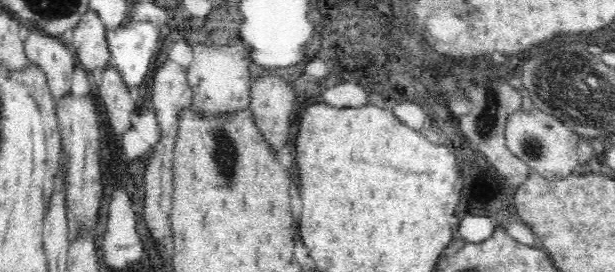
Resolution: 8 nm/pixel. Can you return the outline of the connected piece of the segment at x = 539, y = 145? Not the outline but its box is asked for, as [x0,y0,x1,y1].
[505,108,580,180]

